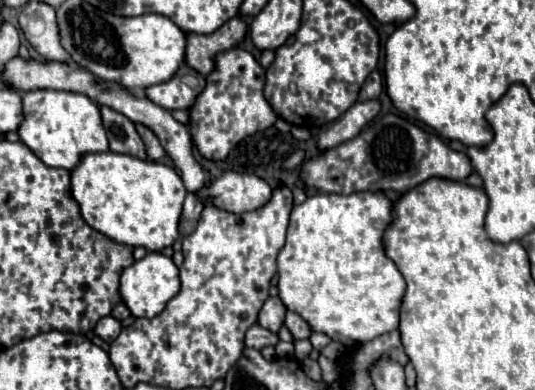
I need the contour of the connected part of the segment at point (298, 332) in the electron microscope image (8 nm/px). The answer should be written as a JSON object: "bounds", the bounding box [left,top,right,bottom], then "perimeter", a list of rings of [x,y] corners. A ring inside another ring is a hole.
{"bounds":[284,311,312,339],"perimeter":[[[288,311],[288,313],[286,313],[284,325],[290,329],[290,333],[292,333],[294,339],[308,339],[308,337],[312,335],[310,325],[308,325],[298,313],[294,313],[294,311]]]}

